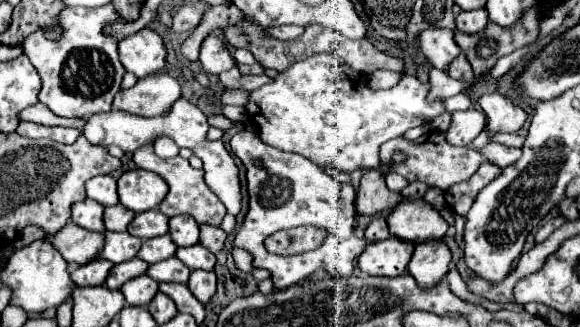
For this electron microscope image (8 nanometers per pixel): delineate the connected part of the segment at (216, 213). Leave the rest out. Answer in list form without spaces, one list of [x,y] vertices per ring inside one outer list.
[[[146,146],[144,150],[136,150],[134,162],[136,162],[138,168],[150,170],[150,172],[162,176],[162,178],[168,182],[170,192],[168,192],[168,196],[162,200],[162,204],[158,206],[162,214],[166,214],[168,218],[178,216],[178,214],[188,214],[188,216],[192,216],[198,224],[220,226],[222,218],[226,216],[226,210],[224,210],[224,204],[208,190],[208,186],[206,186],[206,182],[204,182],[204,170],[194,170],[194,168],[190,166],[190,162],[184,160],[184,158],[180,158],[180,156],[164,160],[164,158],[156,156],[156,152],[154,152],[152,146]]]

